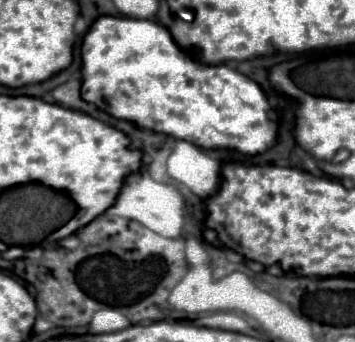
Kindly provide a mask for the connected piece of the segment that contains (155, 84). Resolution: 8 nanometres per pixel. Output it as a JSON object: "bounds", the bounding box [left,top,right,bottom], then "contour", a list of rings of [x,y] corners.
{"bounds":[81,16,279,156],"contour":[[[99,16],[83,38],[81,60],[81,98],[115,118],[135,122],[141,128],[163,132],[177,140],[187,140],[205,150],[233,148],[253,156],[265,152],[277,140],[279,114],[269,106],[259,84],[225,64],[207,66],[199,62],[177,46],[165,26],[153,20]]]}

